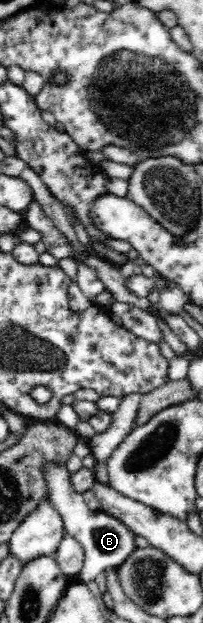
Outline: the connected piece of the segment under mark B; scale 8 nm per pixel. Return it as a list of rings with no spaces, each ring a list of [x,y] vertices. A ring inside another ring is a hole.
[[[46,467],[46,483],[50,486],[49,500],[61,515],[64,531],[74,536],[84,548],[85,560],[77,580],[88,584],[95,580],[96,575],[109,568],[117,569],[134,553],[136,546],[136,533],[131,531],[122,520],[108,514],[108,512],[92,510],[84,501],[83,494],[72,491],[70,485],[71,474],[66,467]]]

